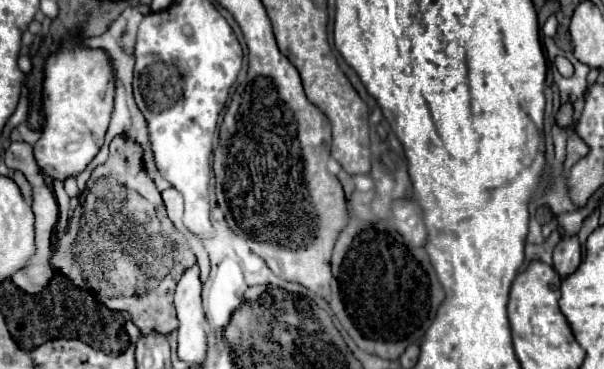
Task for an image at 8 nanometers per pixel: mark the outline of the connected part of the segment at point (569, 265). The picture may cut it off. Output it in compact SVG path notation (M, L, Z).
M563 237L561 243L553 251L553 267L565 279L567 275L575 273L581 263L581 247L577 237Z

